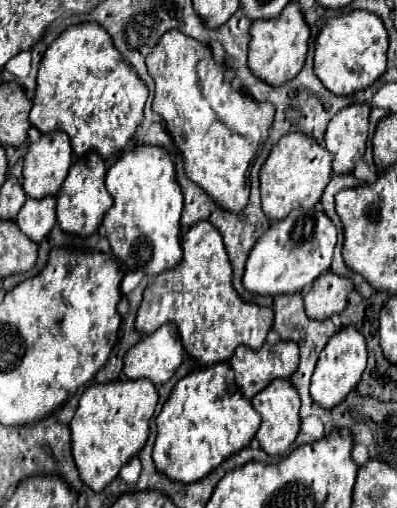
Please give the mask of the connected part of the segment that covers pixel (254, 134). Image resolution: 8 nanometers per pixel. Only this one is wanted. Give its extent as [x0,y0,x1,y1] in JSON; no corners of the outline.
[146,30,274,212]

